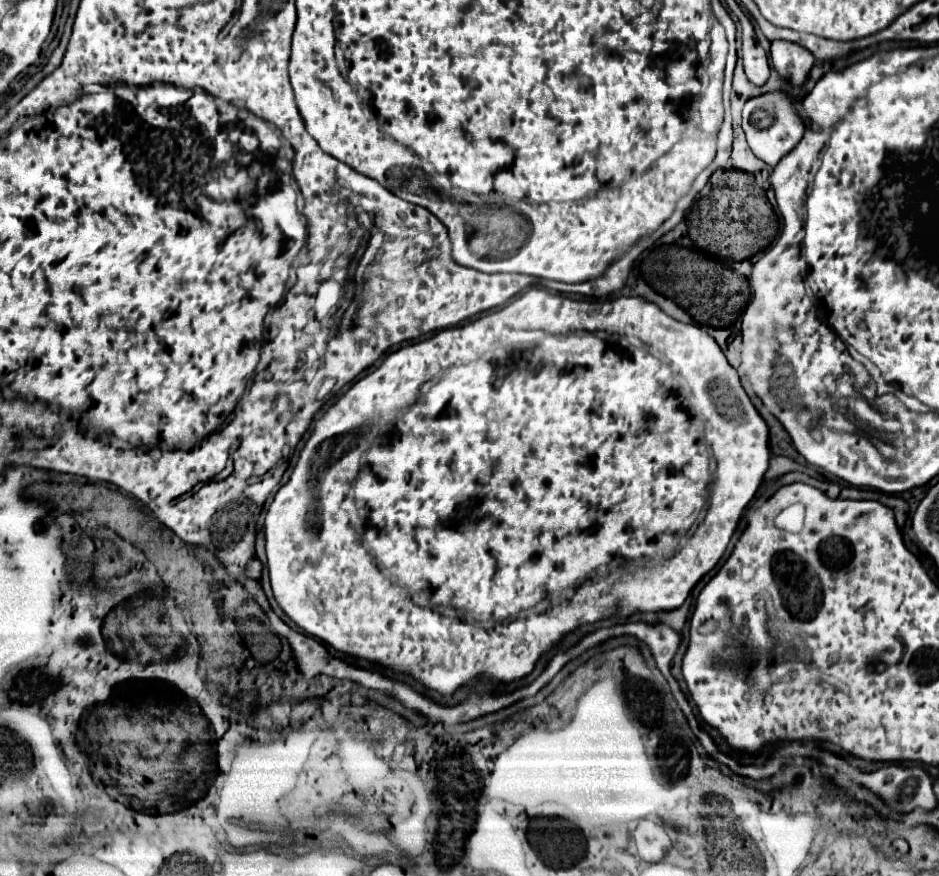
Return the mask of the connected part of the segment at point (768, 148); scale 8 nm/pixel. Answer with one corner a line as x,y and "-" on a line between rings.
770,92
758,98
750,98
742,110
742,130
754,156
768,166
776,166
802,140
806,132
804,122
792,108
792,100
782,92

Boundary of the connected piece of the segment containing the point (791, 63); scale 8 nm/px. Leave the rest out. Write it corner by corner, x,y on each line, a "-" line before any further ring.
772,42
770,58
776,72
792,86
802,86
814,66
812,54
808,54
808,50
804,50
802,46
790,42

